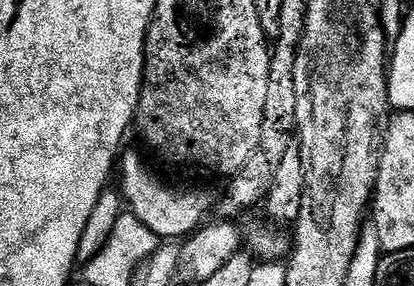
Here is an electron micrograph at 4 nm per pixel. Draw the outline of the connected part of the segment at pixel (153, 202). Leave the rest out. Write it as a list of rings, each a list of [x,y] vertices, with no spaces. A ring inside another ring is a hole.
[[[125,150],[118,163],[118,175],[120,171],[120,187],[123,202],[127,210],[142,221],[142,225],[153,231],[164,241],[180,241],[193,234],[209,218],[208,210],[213,210],[214,199],[211,199],[204,191],[179,191],[176,187],[167,187],[134,152]]]

